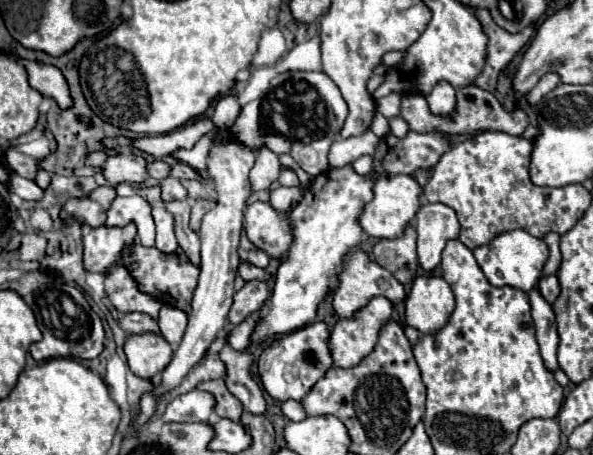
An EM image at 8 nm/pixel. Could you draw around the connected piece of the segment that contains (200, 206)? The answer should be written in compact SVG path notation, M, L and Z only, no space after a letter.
M195 200L195 202L193 202L193 208L191 208L191 228L193 228L193 230L200 229L201 220L205 212L211 210L213 206L214 204L212 201L207 202L207 200Z

